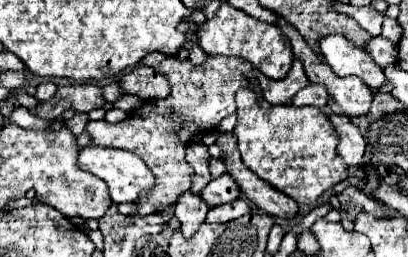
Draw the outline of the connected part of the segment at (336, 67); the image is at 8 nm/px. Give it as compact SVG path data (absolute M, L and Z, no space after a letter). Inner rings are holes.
M344 35L322 37L320 51L326 55L326 63L338 77L356 75L374 91L386 79L384 69L378 67L362 47L354 47L354 43L350 43Z

